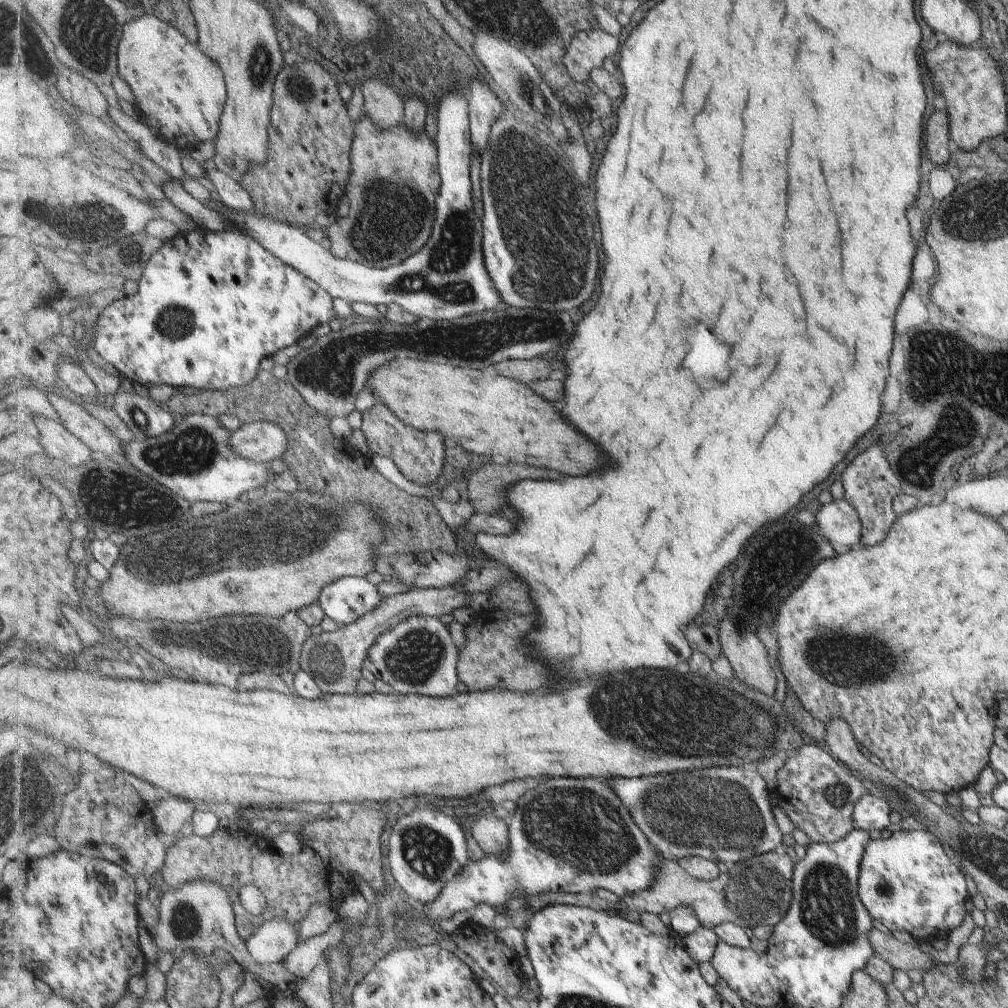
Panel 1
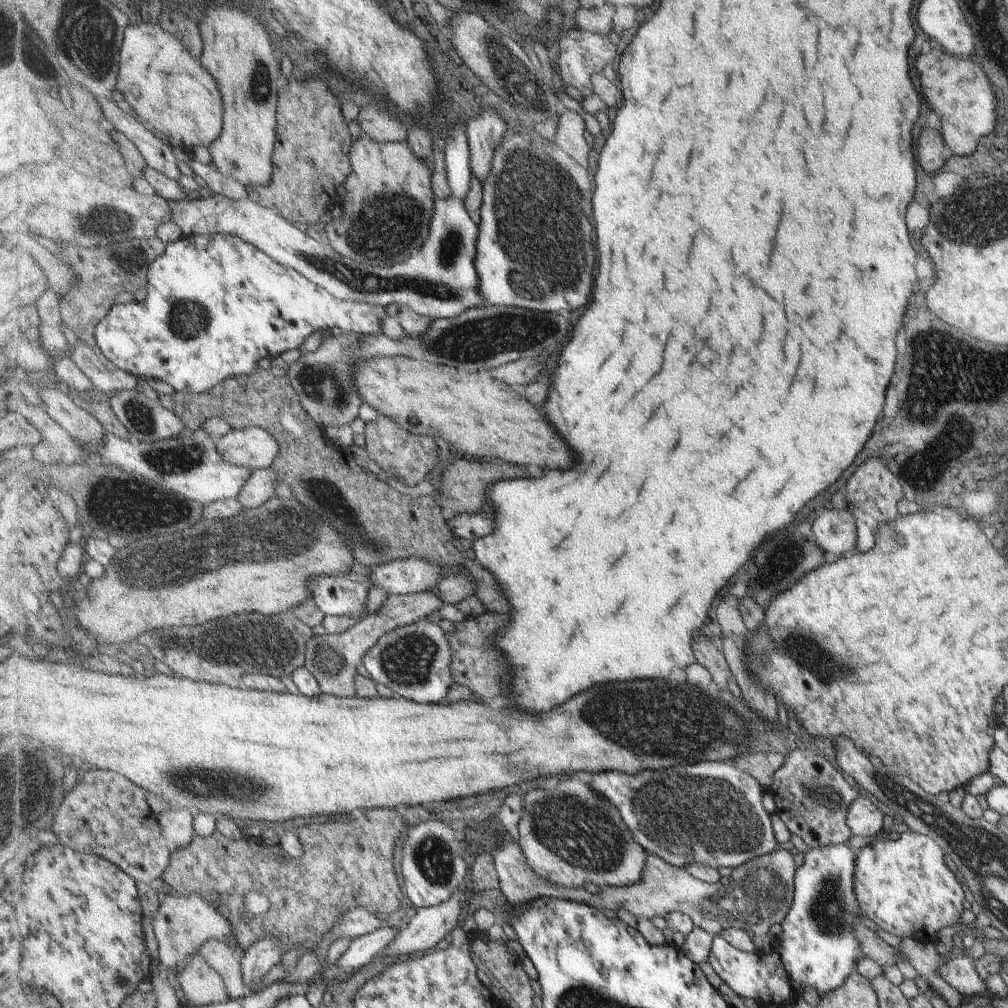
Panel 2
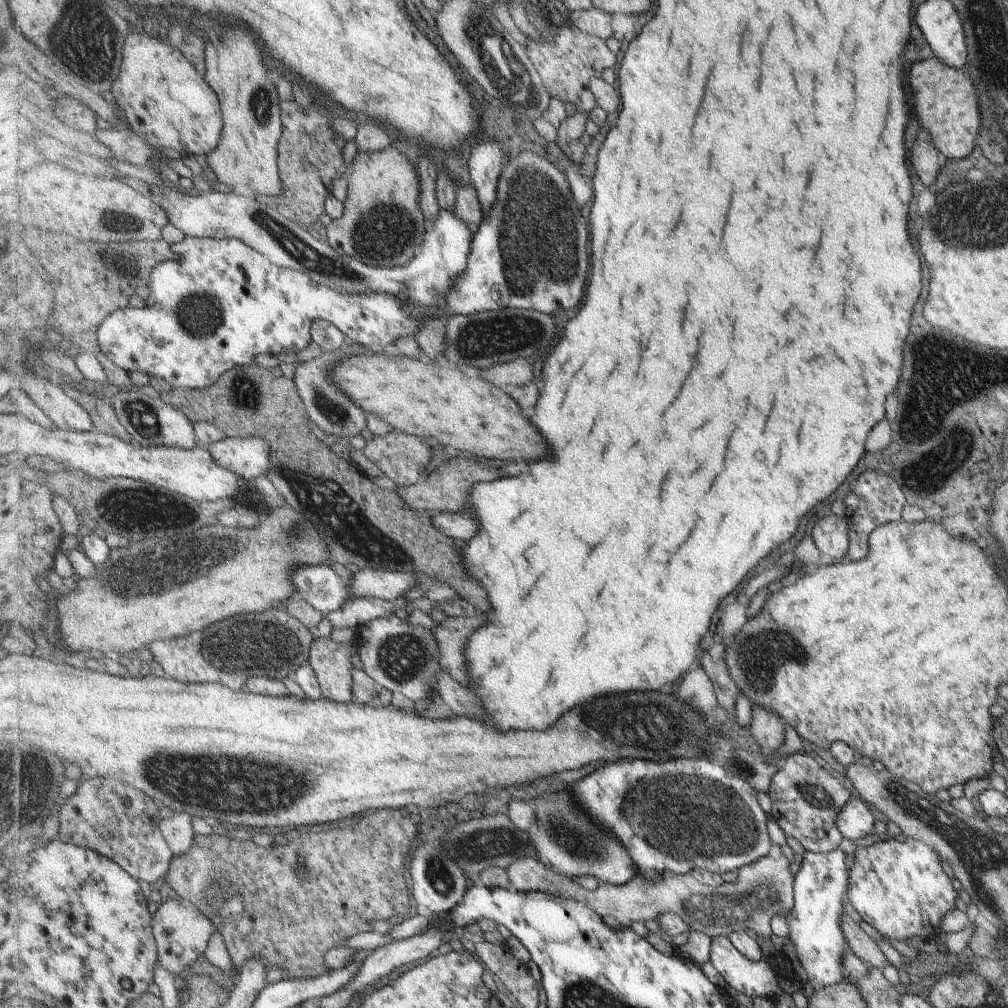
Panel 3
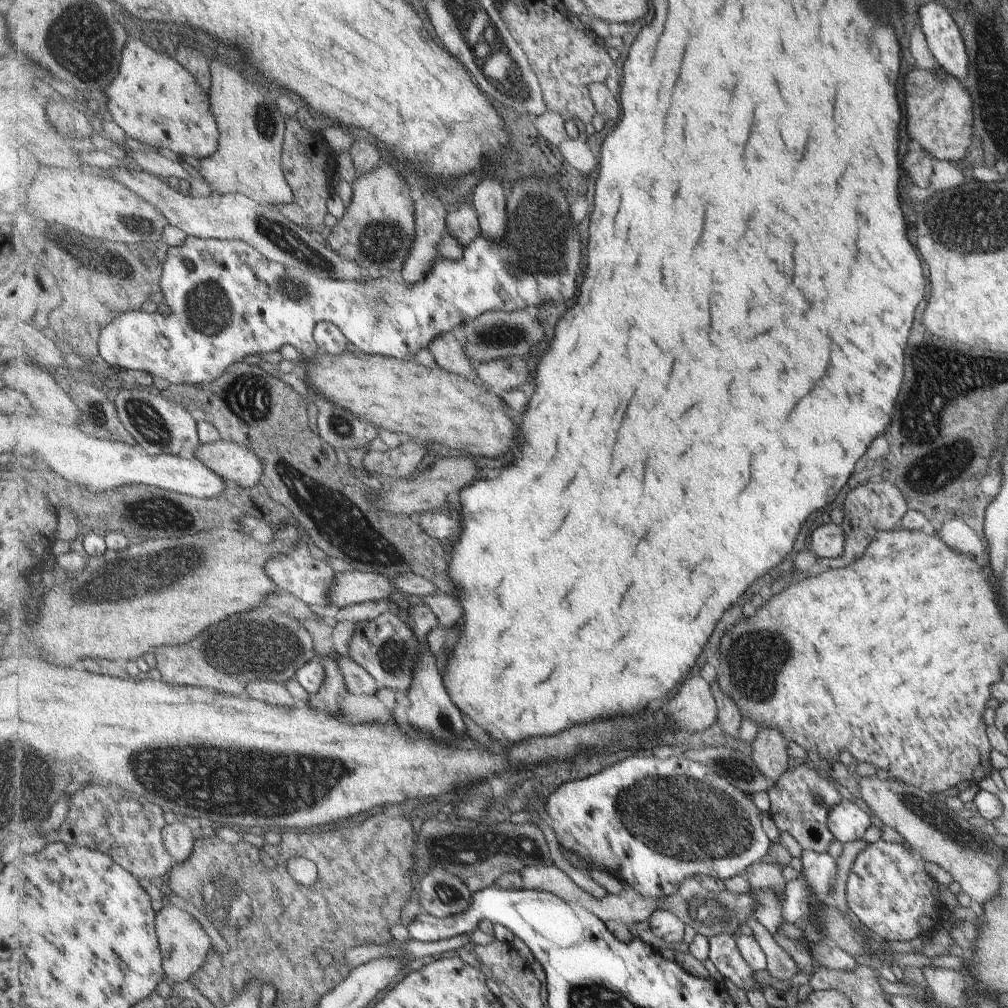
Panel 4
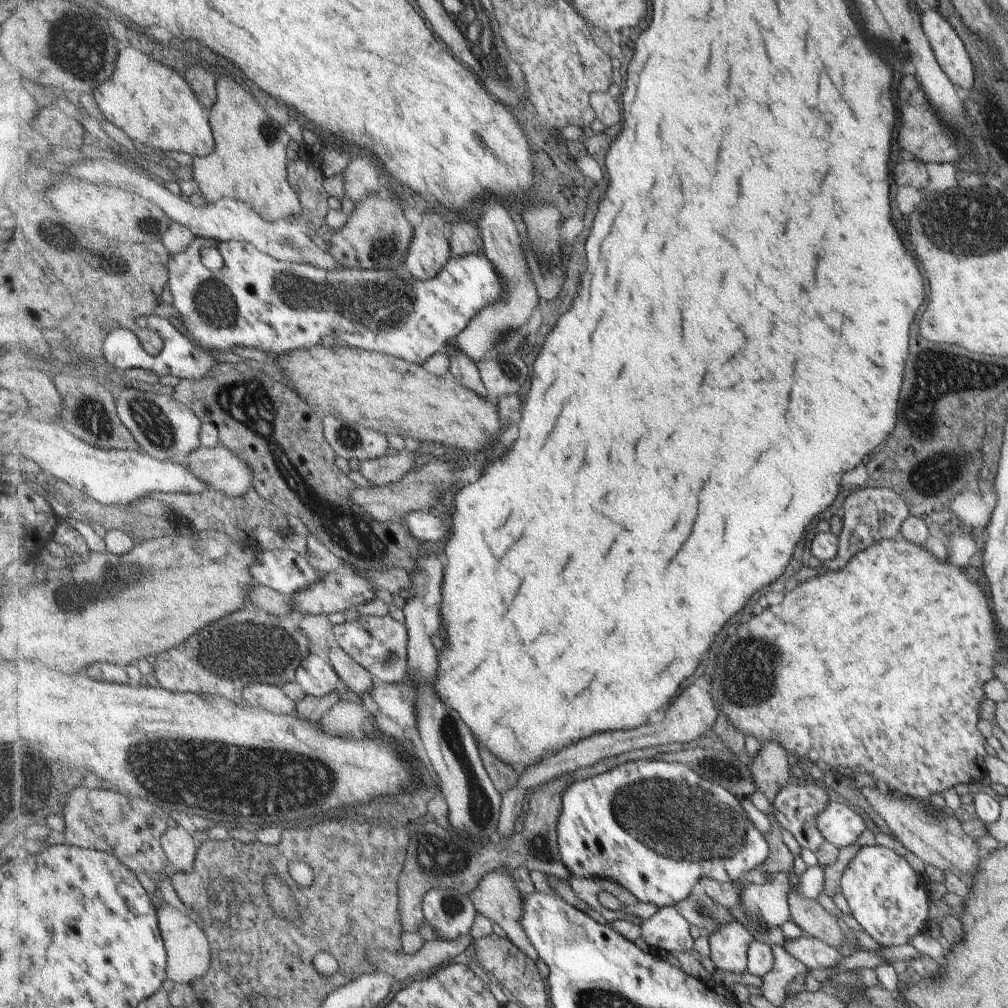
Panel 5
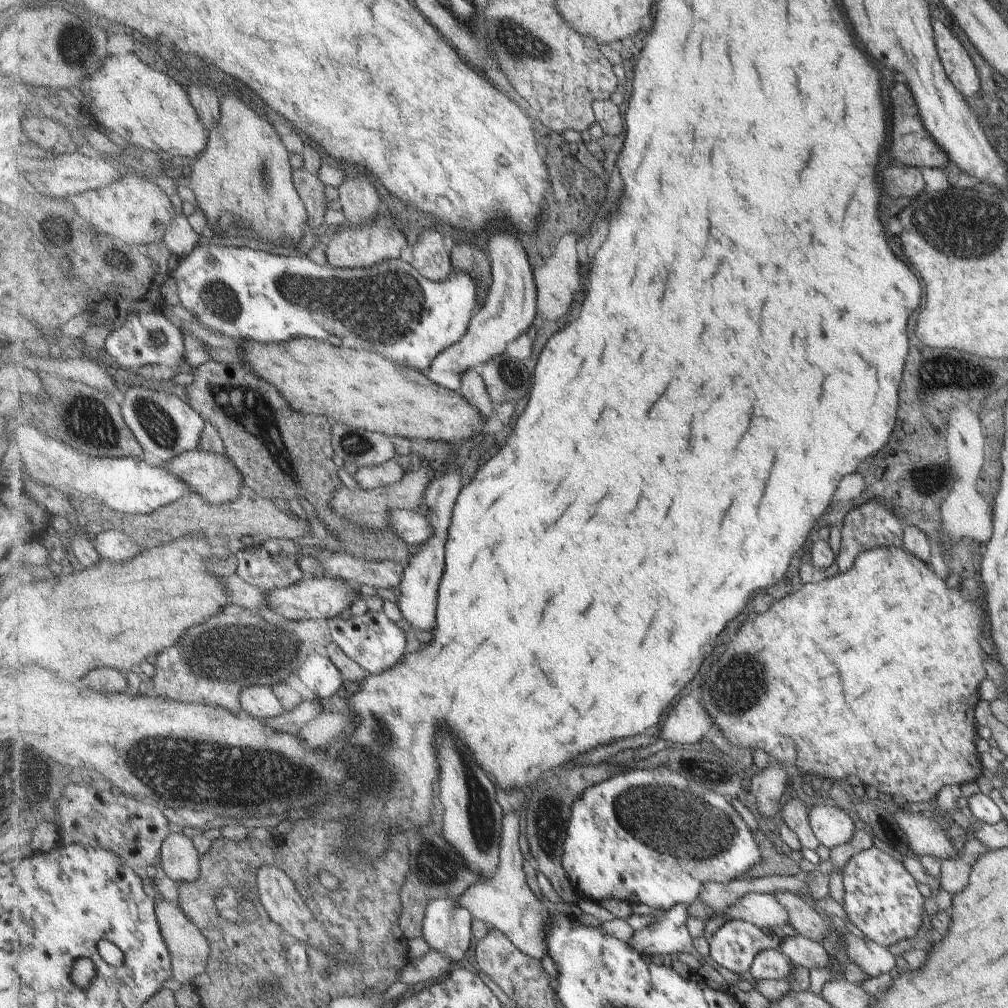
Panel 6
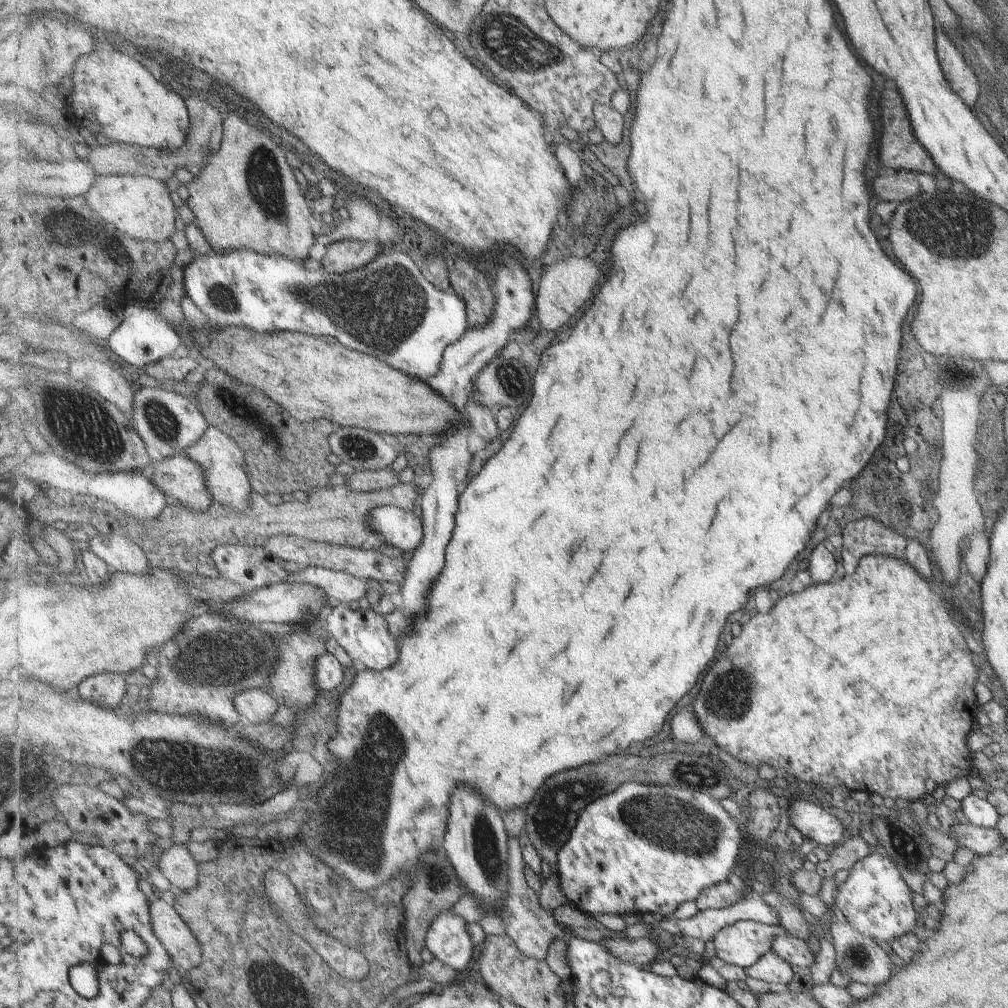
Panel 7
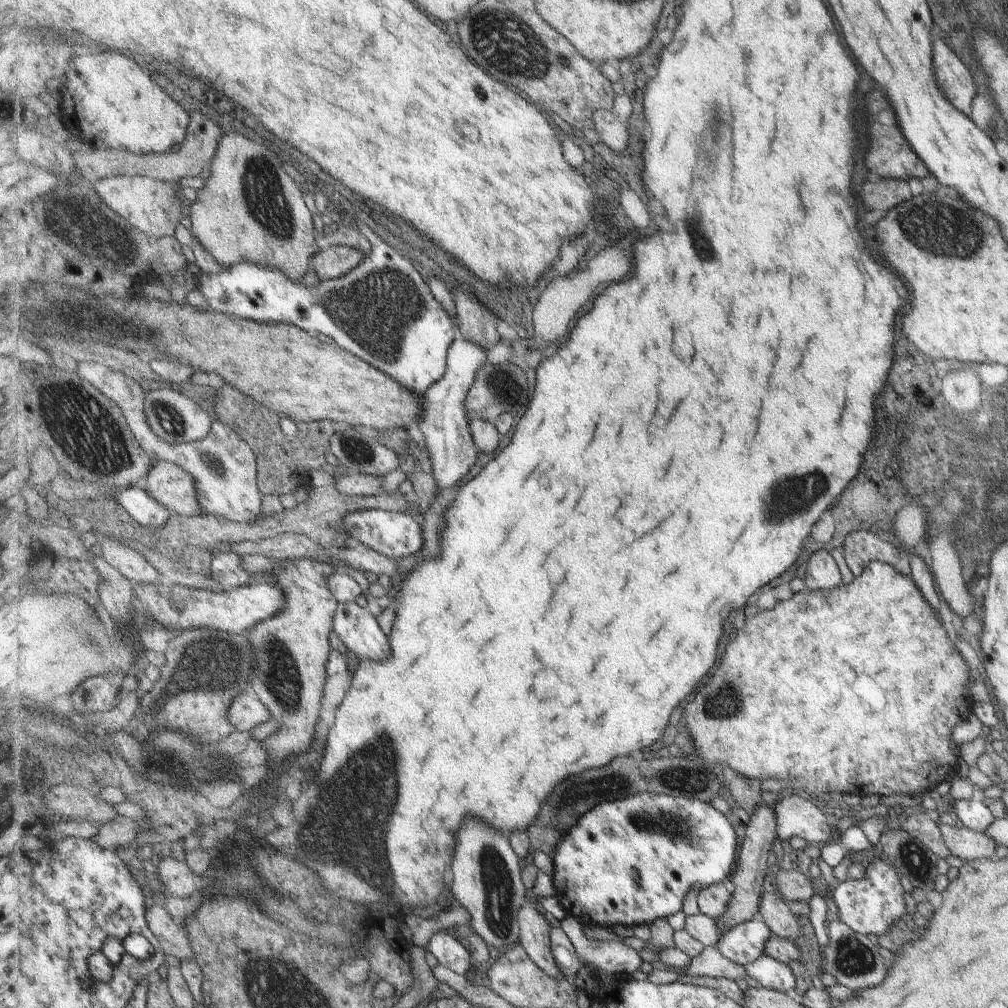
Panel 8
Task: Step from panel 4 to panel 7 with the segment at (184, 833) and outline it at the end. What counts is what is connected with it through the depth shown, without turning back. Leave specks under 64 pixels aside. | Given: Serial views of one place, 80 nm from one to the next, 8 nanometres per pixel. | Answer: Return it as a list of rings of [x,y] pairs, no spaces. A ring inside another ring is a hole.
[[[177,843],[166,850],[158,862],[159,870],[172,886],[180,890],[192,890],[200,882],[200,868],[194,860],[188,844]]]

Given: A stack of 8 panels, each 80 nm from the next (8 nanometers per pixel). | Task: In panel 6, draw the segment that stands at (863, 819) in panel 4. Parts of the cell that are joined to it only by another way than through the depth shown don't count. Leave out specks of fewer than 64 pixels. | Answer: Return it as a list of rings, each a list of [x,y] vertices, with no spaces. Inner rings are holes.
[[[834,805],[812,807],[807,817],[819,844],[829,849],[848,842],[858,826],[848,814]]]

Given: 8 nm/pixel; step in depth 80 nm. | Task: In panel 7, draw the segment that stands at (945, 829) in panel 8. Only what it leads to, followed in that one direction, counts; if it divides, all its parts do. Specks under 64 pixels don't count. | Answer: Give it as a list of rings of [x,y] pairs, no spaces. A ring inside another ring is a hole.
[[[970,823],[952,825],[949,834],[958,847],[968,848],[976,856],[1000,852],[1005,839],[997,828],[974,827]]]

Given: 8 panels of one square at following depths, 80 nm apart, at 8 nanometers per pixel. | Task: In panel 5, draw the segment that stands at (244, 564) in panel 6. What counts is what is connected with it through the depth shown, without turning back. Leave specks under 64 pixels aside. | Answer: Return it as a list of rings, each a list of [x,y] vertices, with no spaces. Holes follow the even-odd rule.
[[[261,549],[253,564],[253,577],[259,584],[273,588],[286,596],[311,587],[326,573],[316,570],[306,556],[290,549]]]

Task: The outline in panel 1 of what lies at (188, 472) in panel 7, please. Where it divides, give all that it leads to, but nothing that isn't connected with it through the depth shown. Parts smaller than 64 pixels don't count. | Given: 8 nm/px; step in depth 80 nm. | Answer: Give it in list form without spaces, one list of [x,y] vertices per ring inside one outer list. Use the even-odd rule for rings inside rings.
[[[256,421],[233,432],[232,446],[241,457],[269,464],[286,454],[288,436],[276,422]]]

